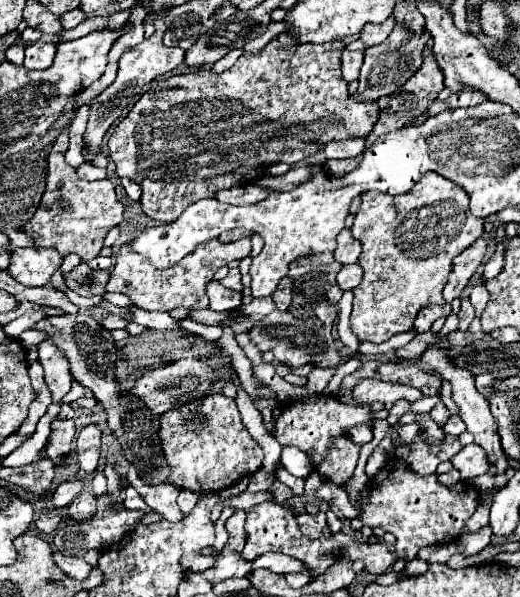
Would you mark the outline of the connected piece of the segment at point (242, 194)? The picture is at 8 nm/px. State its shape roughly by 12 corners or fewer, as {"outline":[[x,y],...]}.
{"outline":[[257,184],[221,190],[217,200],[243,206],[261,202],[269,188]]}

